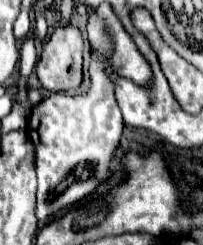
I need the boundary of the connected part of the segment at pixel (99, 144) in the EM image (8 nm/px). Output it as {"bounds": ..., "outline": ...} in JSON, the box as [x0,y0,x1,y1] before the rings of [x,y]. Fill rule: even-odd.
{"bounds":[28,52,124,222],"outline":[[[92,52],[89,72],[92,88],[86,94],[50,94],[32,108],[32,116],[28,120],[28,130],[36,144],[36,218],[40,222],[46,222],[56,212],[94,194],[96,188],[112,174],[110,164],[118,150],[124,124],[112,92],[114,82],[104,69],[104,54]]]}

